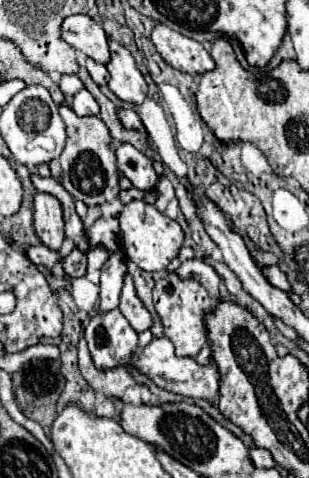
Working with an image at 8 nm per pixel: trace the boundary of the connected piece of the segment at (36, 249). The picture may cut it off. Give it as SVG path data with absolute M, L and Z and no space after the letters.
M34 245L28 247L24 251L24 255L34 263L34 265L44 265L44 267L52 267L56 263L60 263L60 255L56 251L50 251L46 245Z

